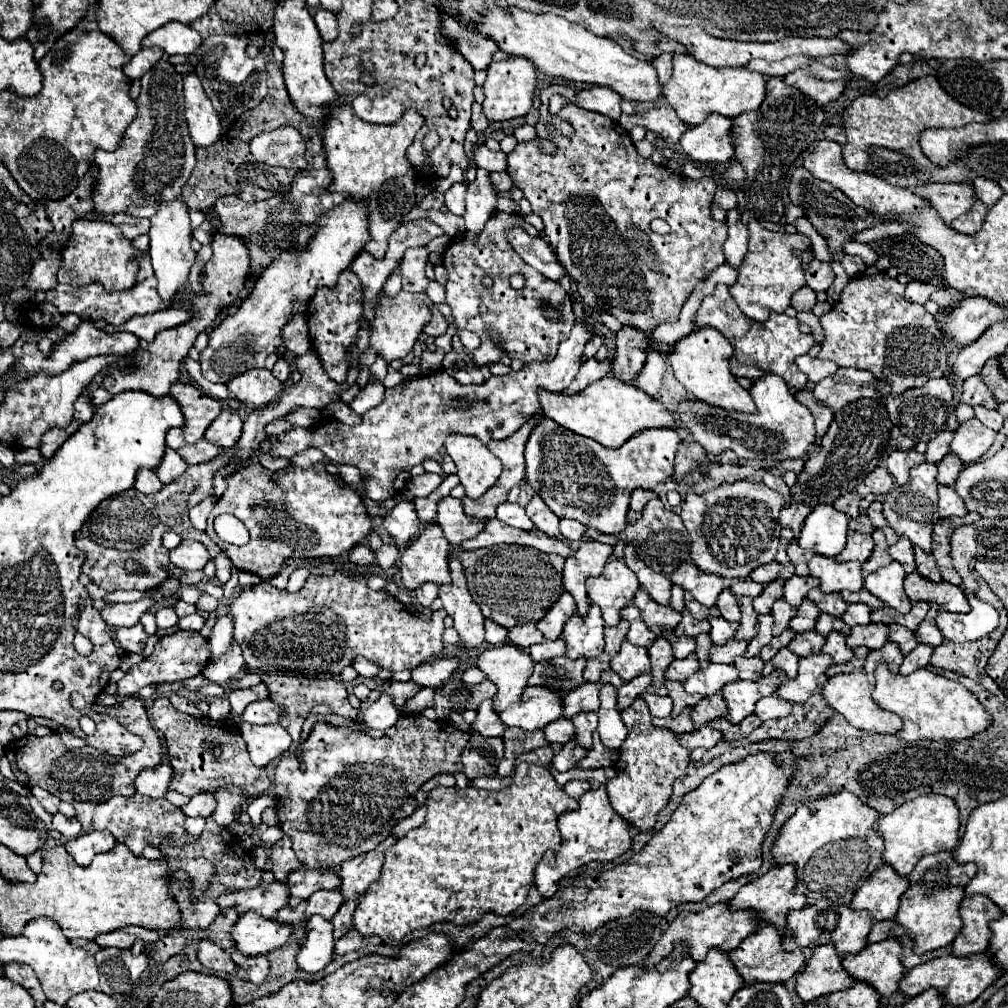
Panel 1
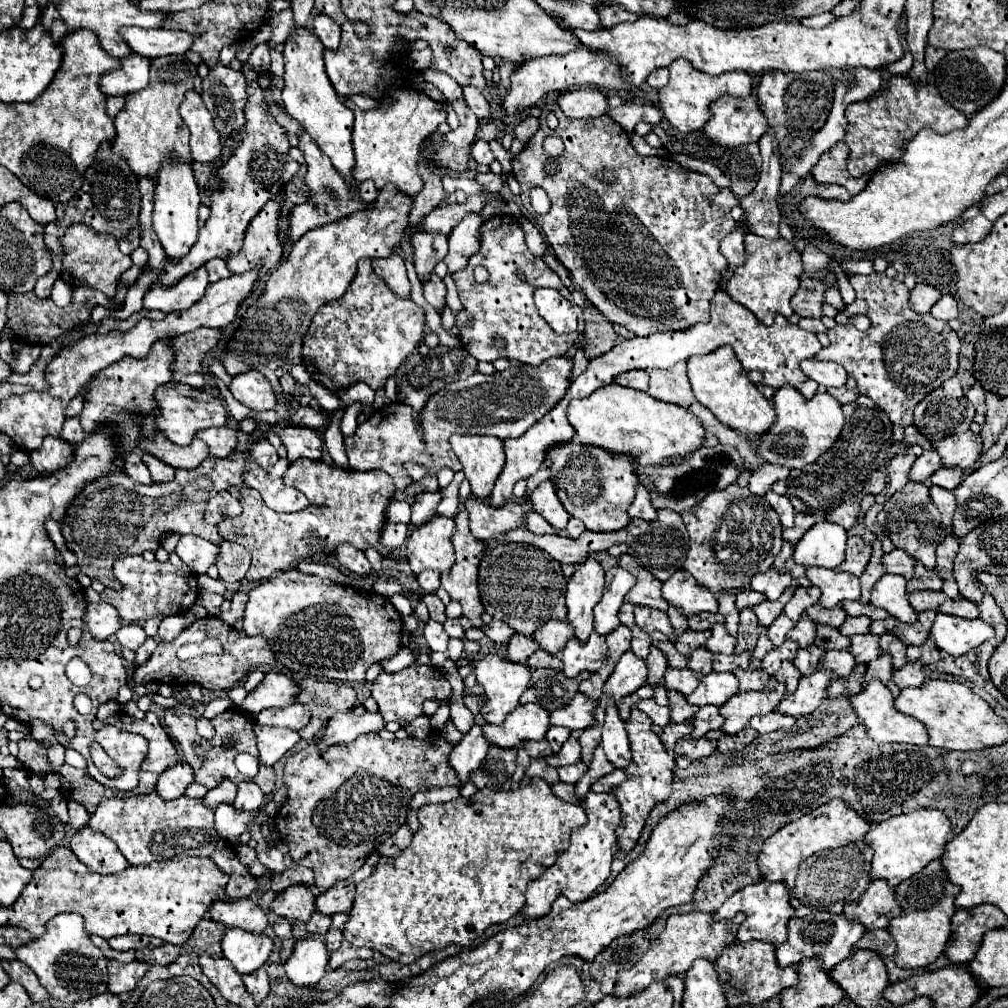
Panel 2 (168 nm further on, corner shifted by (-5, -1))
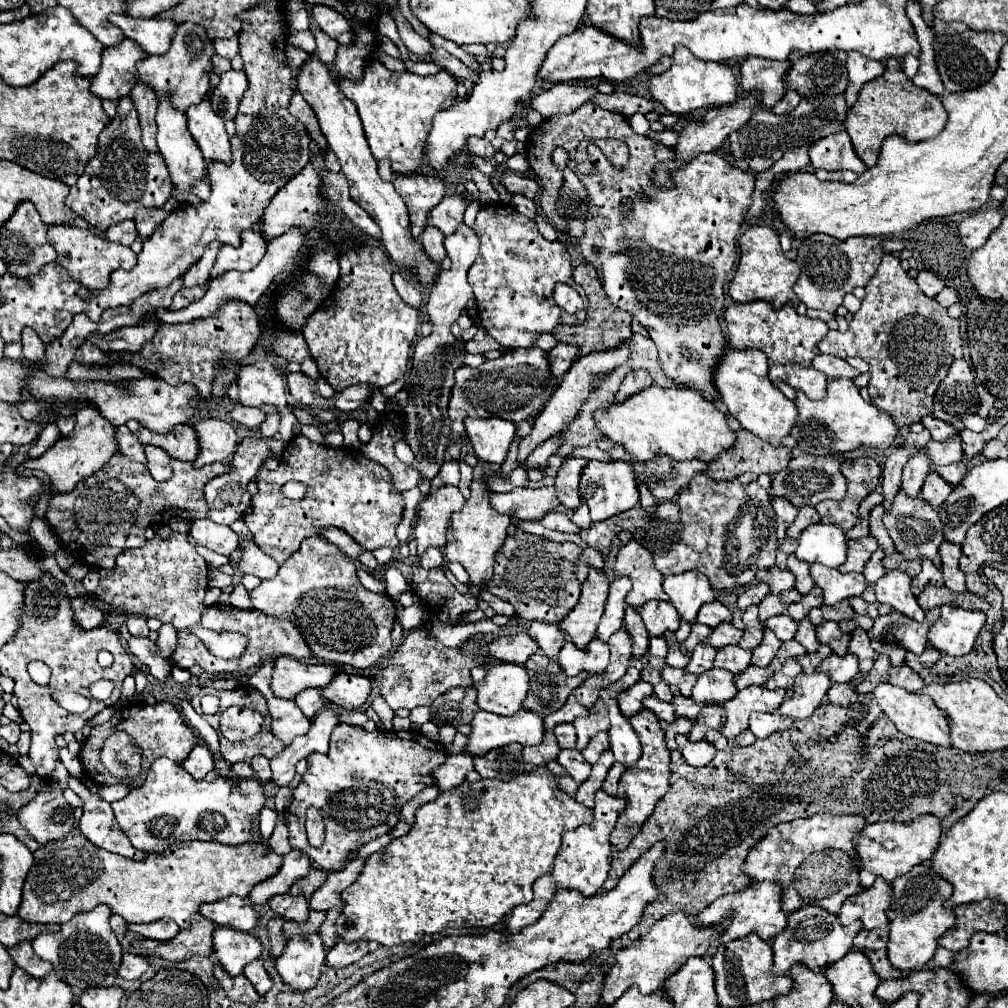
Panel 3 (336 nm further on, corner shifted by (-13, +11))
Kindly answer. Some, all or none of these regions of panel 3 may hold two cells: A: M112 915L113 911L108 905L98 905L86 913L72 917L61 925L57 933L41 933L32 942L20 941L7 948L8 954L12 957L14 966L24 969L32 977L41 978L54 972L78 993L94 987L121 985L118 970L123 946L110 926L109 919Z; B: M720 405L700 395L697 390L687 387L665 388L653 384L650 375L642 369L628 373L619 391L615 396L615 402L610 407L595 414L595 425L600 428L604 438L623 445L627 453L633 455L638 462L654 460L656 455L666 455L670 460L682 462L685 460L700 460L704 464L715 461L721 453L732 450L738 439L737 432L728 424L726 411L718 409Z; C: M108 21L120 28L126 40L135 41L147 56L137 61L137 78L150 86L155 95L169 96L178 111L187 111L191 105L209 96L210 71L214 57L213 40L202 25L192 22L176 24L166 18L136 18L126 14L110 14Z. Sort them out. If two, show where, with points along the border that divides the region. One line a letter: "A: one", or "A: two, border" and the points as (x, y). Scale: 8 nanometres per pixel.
A: two, border (31, 942), (33, 951), (43, 960), (47, 960), (52, 965), (53, 971)
B: two, border (652, 384), (629, 396), (624, 401), (615, 402)
C: two, border (177, 24), (166, 50), (162, 54), (147, 54)

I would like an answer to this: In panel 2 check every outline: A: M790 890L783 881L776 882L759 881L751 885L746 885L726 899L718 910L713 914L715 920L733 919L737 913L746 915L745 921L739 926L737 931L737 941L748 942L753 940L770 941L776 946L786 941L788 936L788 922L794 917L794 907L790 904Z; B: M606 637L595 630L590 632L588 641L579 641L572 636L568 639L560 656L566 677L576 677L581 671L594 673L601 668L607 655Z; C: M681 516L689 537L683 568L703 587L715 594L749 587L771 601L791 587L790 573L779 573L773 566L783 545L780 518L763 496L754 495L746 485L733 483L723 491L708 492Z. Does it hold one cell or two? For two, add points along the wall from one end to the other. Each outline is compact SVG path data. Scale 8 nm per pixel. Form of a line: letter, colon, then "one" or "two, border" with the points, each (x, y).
A: one
B: one
C: two, border (773, 566), (758, 572), (749, 581), (748, 586)

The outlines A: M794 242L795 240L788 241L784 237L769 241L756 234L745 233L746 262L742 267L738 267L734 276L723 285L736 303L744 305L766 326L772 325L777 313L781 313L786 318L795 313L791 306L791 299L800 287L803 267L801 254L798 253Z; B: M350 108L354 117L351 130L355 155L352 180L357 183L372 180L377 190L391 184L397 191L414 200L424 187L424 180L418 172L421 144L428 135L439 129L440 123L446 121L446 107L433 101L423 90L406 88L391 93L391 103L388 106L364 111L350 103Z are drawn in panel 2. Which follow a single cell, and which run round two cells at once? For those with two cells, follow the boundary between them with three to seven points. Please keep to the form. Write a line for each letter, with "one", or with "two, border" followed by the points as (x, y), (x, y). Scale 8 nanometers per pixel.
A: one
B: one

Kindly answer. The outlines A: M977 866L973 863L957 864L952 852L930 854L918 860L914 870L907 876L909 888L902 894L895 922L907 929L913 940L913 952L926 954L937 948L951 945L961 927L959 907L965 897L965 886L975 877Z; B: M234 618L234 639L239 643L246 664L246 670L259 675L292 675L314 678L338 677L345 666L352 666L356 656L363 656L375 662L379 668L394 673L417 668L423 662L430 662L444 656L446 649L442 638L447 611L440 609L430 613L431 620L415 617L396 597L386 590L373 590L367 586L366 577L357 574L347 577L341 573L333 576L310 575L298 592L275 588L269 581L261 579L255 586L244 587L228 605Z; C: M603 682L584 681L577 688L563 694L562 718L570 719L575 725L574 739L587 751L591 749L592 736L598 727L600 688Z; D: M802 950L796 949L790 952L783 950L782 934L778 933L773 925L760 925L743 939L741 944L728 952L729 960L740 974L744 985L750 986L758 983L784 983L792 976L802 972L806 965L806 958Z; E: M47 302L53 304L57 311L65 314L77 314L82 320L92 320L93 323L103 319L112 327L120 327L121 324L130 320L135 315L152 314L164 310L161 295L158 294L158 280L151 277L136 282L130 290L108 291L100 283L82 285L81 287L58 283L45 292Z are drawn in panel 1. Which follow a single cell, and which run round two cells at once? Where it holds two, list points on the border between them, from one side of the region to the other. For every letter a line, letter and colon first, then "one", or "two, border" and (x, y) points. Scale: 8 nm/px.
A: one
B: one
C: two, border (596, 713), (594, 711), (581, 711), (569, 718)
D: one
E: one

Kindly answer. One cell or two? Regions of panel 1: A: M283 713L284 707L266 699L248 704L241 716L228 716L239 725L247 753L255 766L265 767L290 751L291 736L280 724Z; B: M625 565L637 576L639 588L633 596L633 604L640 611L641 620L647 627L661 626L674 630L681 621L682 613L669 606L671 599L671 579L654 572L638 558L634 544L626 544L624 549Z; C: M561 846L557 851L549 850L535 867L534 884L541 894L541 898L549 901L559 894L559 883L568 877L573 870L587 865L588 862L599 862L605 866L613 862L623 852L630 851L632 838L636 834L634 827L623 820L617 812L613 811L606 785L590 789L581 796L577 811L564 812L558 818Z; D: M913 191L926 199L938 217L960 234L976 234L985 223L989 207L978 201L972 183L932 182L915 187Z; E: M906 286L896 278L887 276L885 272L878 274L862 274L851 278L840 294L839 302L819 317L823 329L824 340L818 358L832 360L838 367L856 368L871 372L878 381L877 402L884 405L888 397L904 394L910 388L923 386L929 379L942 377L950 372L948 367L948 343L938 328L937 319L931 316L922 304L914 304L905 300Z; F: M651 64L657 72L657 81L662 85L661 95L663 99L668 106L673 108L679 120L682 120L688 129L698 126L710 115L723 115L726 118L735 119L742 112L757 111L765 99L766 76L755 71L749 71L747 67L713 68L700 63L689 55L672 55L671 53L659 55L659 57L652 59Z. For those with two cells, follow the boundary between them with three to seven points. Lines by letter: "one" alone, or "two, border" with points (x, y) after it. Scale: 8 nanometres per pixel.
A: two, border (279, 723), (253, 724), (242, 722), (239, 725)
B: two, border (639, 587), (657, 603), (668, 605)
C: one
D: two, border (977, 201), (968, 211), (955, 217), (947, 224)
E: one
F: two, border (672, 55), (672, 72), (670, 78), (662, 85)

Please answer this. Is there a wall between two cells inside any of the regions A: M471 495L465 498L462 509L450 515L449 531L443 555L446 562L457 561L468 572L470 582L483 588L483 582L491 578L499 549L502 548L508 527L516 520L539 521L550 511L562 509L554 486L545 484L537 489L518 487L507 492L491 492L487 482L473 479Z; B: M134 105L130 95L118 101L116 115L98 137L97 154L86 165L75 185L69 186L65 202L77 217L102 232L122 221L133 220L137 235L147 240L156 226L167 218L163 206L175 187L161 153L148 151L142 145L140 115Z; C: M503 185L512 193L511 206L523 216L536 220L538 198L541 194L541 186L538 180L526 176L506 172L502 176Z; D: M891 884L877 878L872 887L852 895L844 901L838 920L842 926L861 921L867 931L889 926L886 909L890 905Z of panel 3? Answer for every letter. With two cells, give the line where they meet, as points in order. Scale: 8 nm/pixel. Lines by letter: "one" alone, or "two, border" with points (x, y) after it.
A: two, border (491, 492), (490, 503), (500, 512), (511, 512), (514, 519)
B: two, border (162, 208), (140, 208), (134, 214), (133, 220)
C: two, border (512, 193), (521, 192), (537, 201)
D: one

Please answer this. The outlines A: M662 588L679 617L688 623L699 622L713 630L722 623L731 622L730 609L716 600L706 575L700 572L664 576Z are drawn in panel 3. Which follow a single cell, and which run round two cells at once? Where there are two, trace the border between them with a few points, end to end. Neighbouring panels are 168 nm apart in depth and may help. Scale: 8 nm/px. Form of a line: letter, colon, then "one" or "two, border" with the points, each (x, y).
A: two, border (715, 600), (706, 602), (698, 609), (697, 621)

